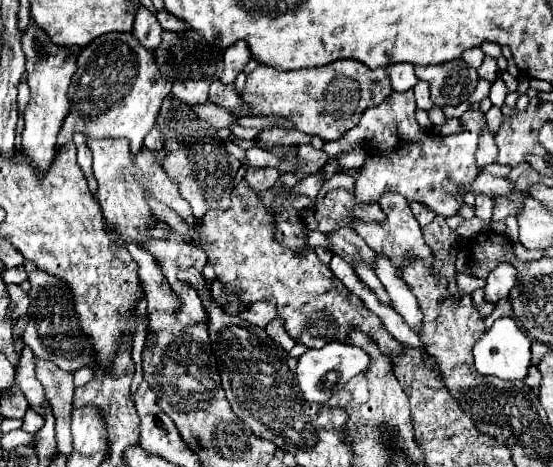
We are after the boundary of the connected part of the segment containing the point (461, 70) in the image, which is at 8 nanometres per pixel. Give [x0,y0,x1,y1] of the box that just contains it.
[415,58,477,106]

